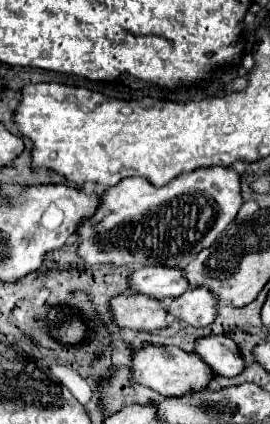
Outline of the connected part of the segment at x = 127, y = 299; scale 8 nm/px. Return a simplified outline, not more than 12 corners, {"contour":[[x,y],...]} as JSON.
{"contour":[[117,295],[111,319],[121,329],[155,331],[167,309],[147,295]]}

